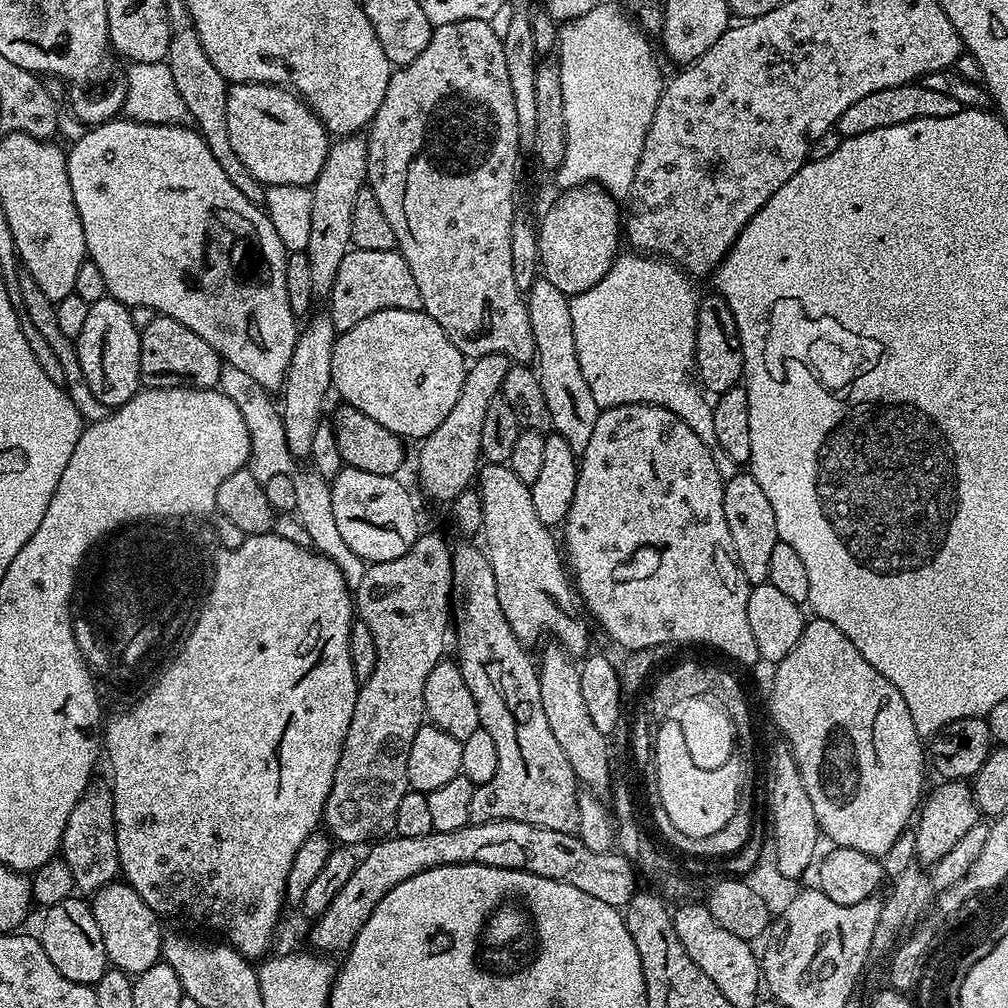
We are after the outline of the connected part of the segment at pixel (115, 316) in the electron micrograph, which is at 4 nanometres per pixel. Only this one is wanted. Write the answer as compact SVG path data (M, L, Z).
M109 295L90 304L82 334L74 338L74 343L86 386L90 386L98 402L102 402L109 410L119 408L135 392L140 391L140 329L134 326L134 318L130 318L127 304Z

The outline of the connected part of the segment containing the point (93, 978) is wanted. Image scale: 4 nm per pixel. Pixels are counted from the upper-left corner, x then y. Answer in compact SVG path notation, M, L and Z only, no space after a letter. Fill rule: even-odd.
M69 898L50 906L43 915L38 939L46 950L46 958L54 962L58 974L70 978L70 982L96 985L105 972L109 971L110 965L106 945L102 942L102 930L98 930L98 922L94 922L89 901Z

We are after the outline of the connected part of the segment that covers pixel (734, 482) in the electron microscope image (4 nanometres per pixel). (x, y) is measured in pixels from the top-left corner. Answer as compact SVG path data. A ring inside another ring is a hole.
M737 471L734 478L724 482L722 510L726 510L726 526L730 526L730 542L734 542L734 554L742 574L749 585L767 584L770 574L770 553L780 535L774 522L774 510L762 486L752 477L751 471Z

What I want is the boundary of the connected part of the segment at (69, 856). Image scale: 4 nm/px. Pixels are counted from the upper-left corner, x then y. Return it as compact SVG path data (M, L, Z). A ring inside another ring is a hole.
M89 783L88 789L70 812L70 819L66 822L66 830L60 843L62 858L66 866L70 866L70 874L74 874L76 892L80 894L95 894L121 875L112 789L107 783L96 783Z

